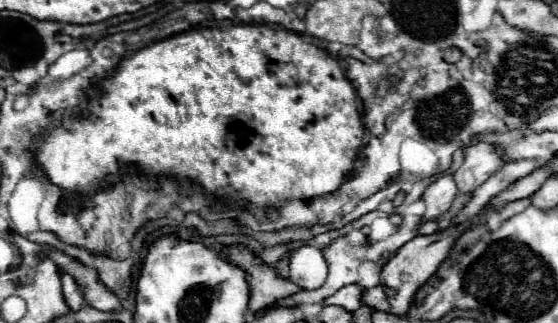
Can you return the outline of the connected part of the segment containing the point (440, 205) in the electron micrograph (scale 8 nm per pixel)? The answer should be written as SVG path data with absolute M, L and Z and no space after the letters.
M441 176L435 182L429 184L429 188L423 194L425 200L425 220L437 220L441 214L445 214L451 208L453 198L457 196L457 186L453 182L453 176Z

